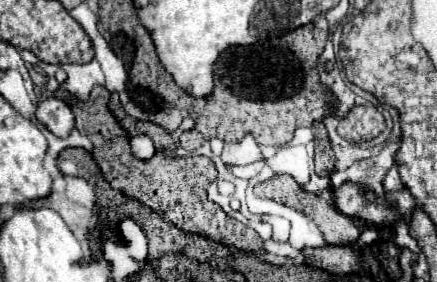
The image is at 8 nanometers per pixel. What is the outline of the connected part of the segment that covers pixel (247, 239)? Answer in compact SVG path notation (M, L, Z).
M97 87L91 91L89 99L85 103L73 105L73 113L77 119L79 133L87 135L93 143L93 159L97 161L103 177L111 183L113 189L123 191L125 195L145 203L153 211L161 213L167 221L171 221L175 227L197 233L203 237L209 237L223 245L233 245L247 253L259 253L263 251L263 241L259 235L239 223L237 219L231 219L217 203L207 201L207 187L216 180L217 169L211 159L189 155L189 157L161 157L155 155L149 161L139 161L133 157L129 149L129 137L117 123L117 119L107 109L109 91L105 87Z

